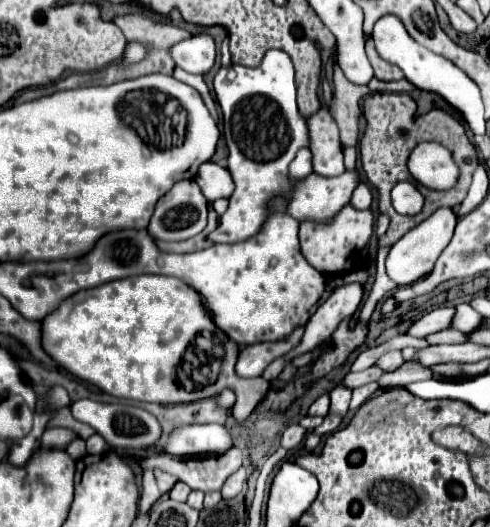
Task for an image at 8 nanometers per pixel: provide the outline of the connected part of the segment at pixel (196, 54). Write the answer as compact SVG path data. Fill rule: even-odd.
M205 33L185 39L171 49L173 61L187 73L195 73L195 75L209 73L215 65L215 55L217 55L215 43Z

